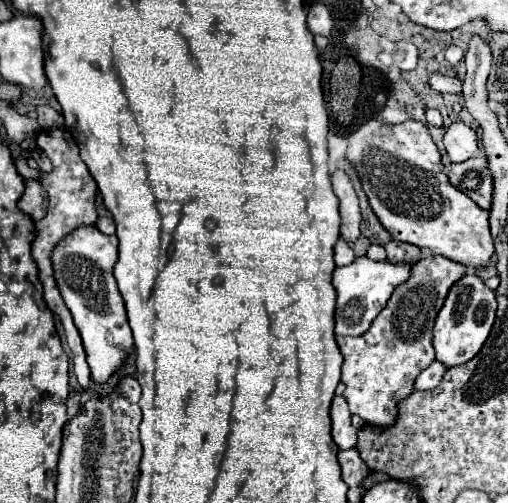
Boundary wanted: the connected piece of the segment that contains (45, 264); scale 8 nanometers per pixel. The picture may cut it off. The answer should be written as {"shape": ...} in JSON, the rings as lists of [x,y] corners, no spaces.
{"shape":[[[66,127],[62,129],[52,129],[52,131],[40,131],[38,135],[38,147],[48,155],[48,159],[52,161],[52,171],[50,173],[42,173],[40,183],[48,193],[48,213],[44,219],[34,223],[34,241],[32,241],[32,257],[38,265],[38,277],[40,283],[44,285],[44,301],[48,305],[48,309],[52,313],[56,313],[64,325],[66,331],[66,341],[68,347],[72,351],[74,357],[74,373],[80,381],[80,385],[86,389],[88,381],[90,381],[90,369],[86,363],[86,355],[84,355],[84,347],[82,347],[82,339],[80,333],[72,321],[72,315],[68,311],[68,307],[62,301],[62,295],[56,287],[56,281],[52,277],[52,263],[50,263],[50,253],[54,249],[54,245],[58,243],[58,239],[62,239],[64,235],[68,235],[70,231],[74,231],[80,225],[94,225],[94,221],[98,219],[96,215],[96,207],[94,207],[94,195],[96,195],[96,181],[90,175],[86,163],[80,159],[78,155],[78,145],[76,145],[76,137],[72,135],[72,131],[68,131]]]}

